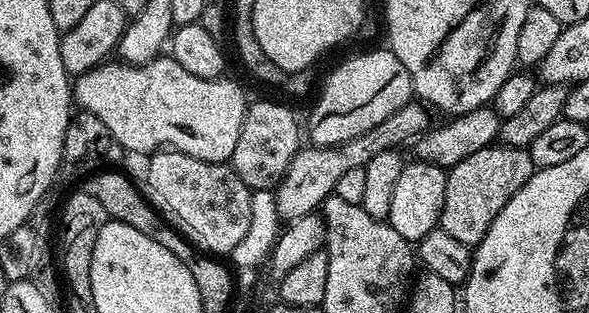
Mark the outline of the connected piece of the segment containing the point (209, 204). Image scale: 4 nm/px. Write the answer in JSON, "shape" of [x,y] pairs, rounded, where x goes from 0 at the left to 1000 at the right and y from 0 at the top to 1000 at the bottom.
{"shape":[[[270,479],[253,511],[244,601],[255,649],[277,693],[301,706],[345,808],[389,812],[407,776],[407,760],[414,760],[421,709],[428,709],[426,601],[399,556],[389,521],[346,518],[294,479]]]}

